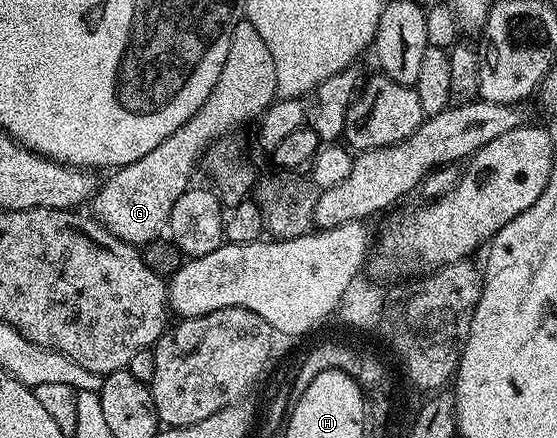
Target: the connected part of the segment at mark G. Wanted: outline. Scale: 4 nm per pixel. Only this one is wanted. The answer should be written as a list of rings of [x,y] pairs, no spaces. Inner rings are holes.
[[[242,18],[238,26],[234,26],[230,50],[226,54],[226,62],[222,62],[222,74],[218,74],[218,82],[214,82],[214,90],[210,90],[207,102],[182,126],[178,126],[166,142],[154,146],[150,154],[138,158],[138,162],[127,164],[125,168],[115,169],[109,175],[112,177],[97,187],[90,200],[91,211],[103,228],[127,244],[143,246],[151,240],[161,239],[168,226],[170,210],[174,210],[174,202],[188,191],[188,179],[196,164],[198,168],[204,153],[223,136],[235,133],[235,128],[253,119],[252,124],[276,99],[274,57],[270,54],[270,46],[262,42],[262,34],[254,30],[252,23]]]

